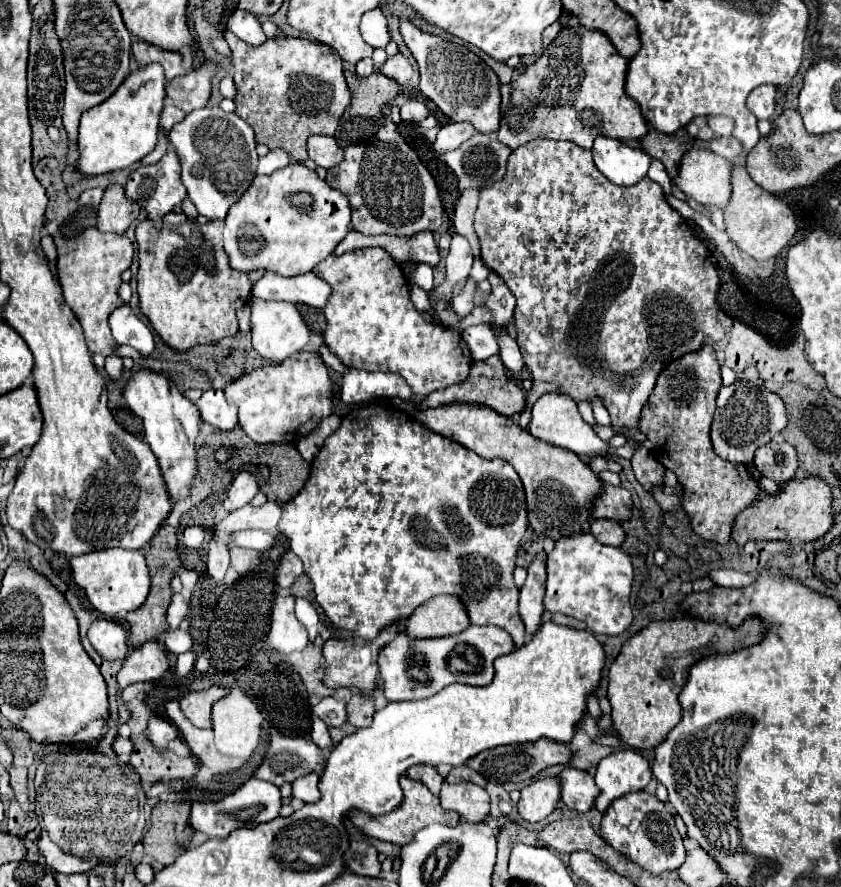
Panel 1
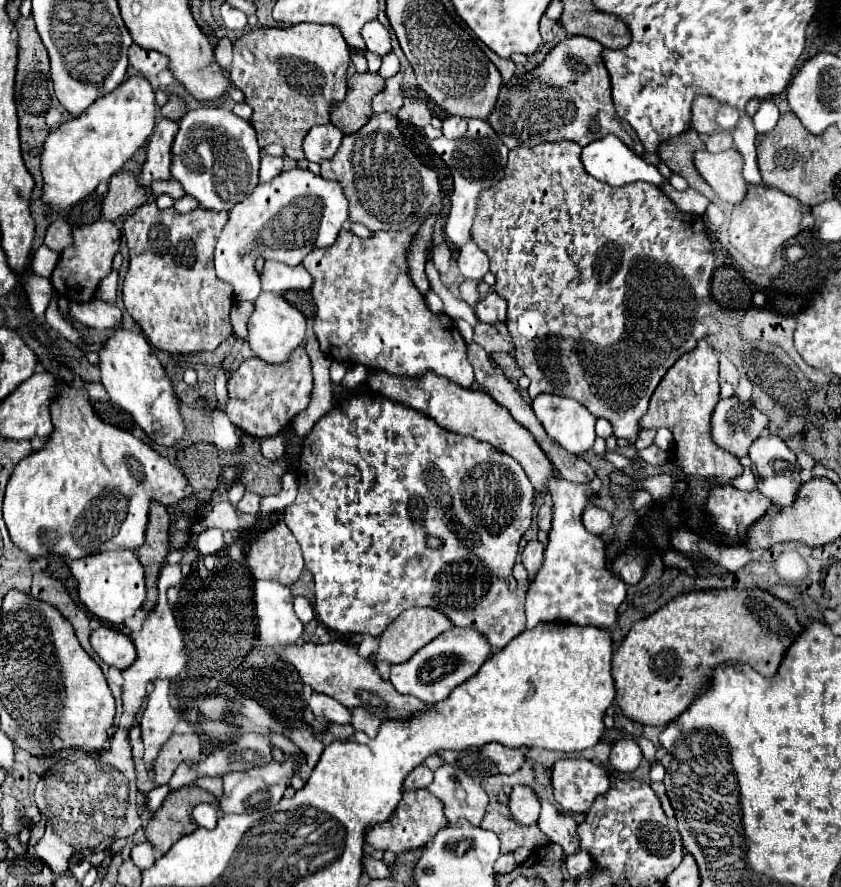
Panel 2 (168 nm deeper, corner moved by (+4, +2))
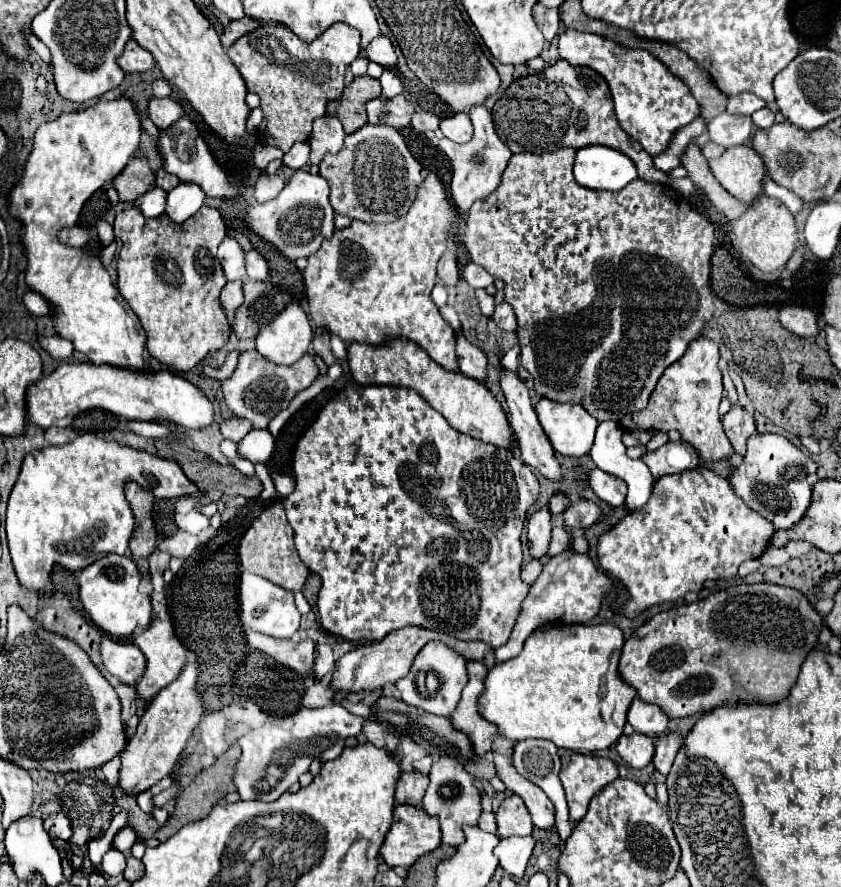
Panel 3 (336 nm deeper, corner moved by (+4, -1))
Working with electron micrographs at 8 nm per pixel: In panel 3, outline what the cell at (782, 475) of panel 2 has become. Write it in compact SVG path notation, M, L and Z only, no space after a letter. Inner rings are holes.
M756 433L754 437L750 437L744 463L736 467L736 471L732 471L728 477L734 491L744 499L744 503L760 515L768 517L768 521L772 521L776 529L788 529L804 517L810 505L814 479L814 459L806 451L792 445L786 437L774 433Z

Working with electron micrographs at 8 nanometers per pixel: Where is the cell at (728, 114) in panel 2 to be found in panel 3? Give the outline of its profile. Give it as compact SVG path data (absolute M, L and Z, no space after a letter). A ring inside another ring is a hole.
M740 93L736 97L728 97L726 111L732 115L752 115L754 111L762 109L764 105L766 103L760 97L752 95L752 93Z

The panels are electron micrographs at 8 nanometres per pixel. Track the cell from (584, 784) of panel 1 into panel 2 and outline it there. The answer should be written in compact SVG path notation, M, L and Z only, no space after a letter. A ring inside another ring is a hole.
M566 758L552 766L554 798L568 814L586 814L594 798L608 792L610 784L608 770L584 758Z

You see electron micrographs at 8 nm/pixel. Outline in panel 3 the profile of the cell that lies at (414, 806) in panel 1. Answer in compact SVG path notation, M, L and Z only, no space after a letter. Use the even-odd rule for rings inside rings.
M397 805L394 808L392 829L386 835L386 841L380 847L380 857L390 865L402 865L410 867L418 857L422 857L428 851L434 851L440 845L440 823L436 817L424 813L420 807L412 805Z

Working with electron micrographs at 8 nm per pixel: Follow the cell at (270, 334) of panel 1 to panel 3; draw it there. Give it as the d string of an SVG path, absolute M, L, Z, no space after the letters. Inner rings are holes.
M290 303L256 335L258 353L276 365L294 365L312 341L312 329L300 305Z

